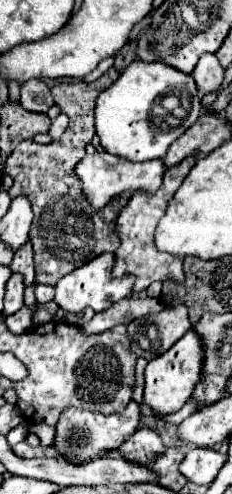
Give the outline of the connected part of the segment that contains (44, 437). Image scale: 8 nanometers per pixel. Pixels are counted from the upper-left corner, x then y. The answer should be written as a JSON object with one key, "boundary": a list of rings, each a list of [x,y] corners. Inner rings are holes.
{"boundary":[[[35,423],[30,429],[30,432],[35,433],[39,439],[40,444],[44,447],[52,446],[54,444],[55,428],[44,423]]]}

